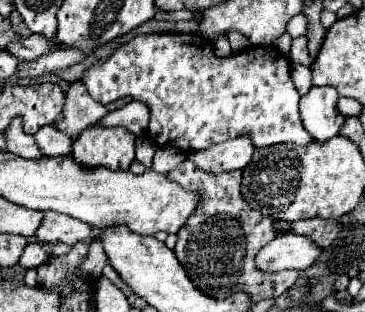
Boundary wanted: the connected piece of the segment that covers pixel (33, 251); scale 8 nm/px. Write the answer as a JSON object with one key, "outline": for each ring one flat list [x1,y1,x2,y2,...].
{"outline":[[31,242,31,244,25,248,19,264,21,264,23,268,39,268,39,266,47,264,47,260,51,260,51,254,47,256,47,252,43,250,41,244]]}

